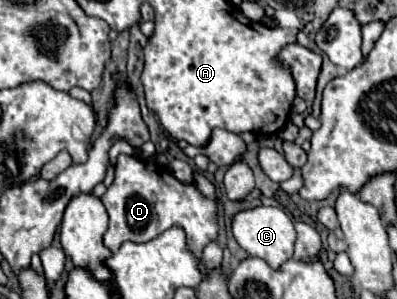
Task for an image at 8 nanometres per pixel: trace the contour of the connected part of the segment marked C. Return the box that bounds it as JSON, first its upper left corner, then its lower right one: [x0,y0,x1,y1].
[232,207,296,269]

